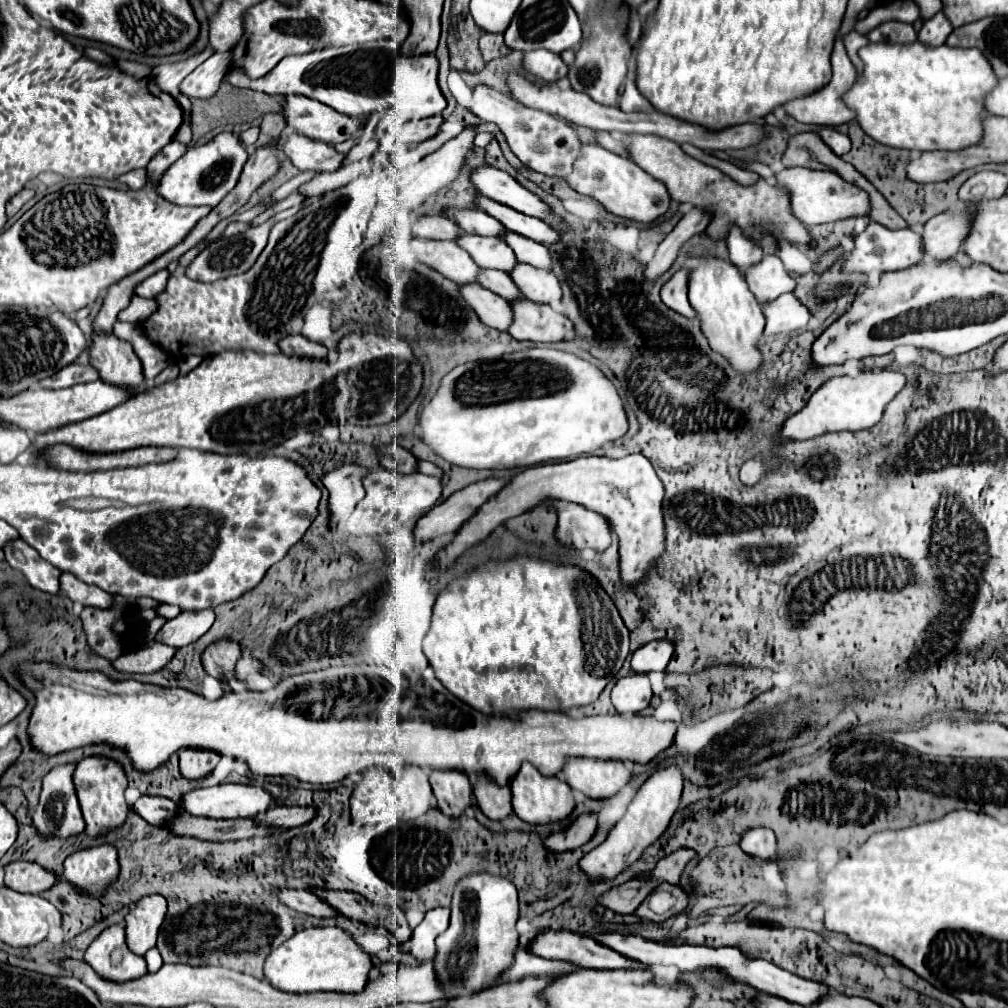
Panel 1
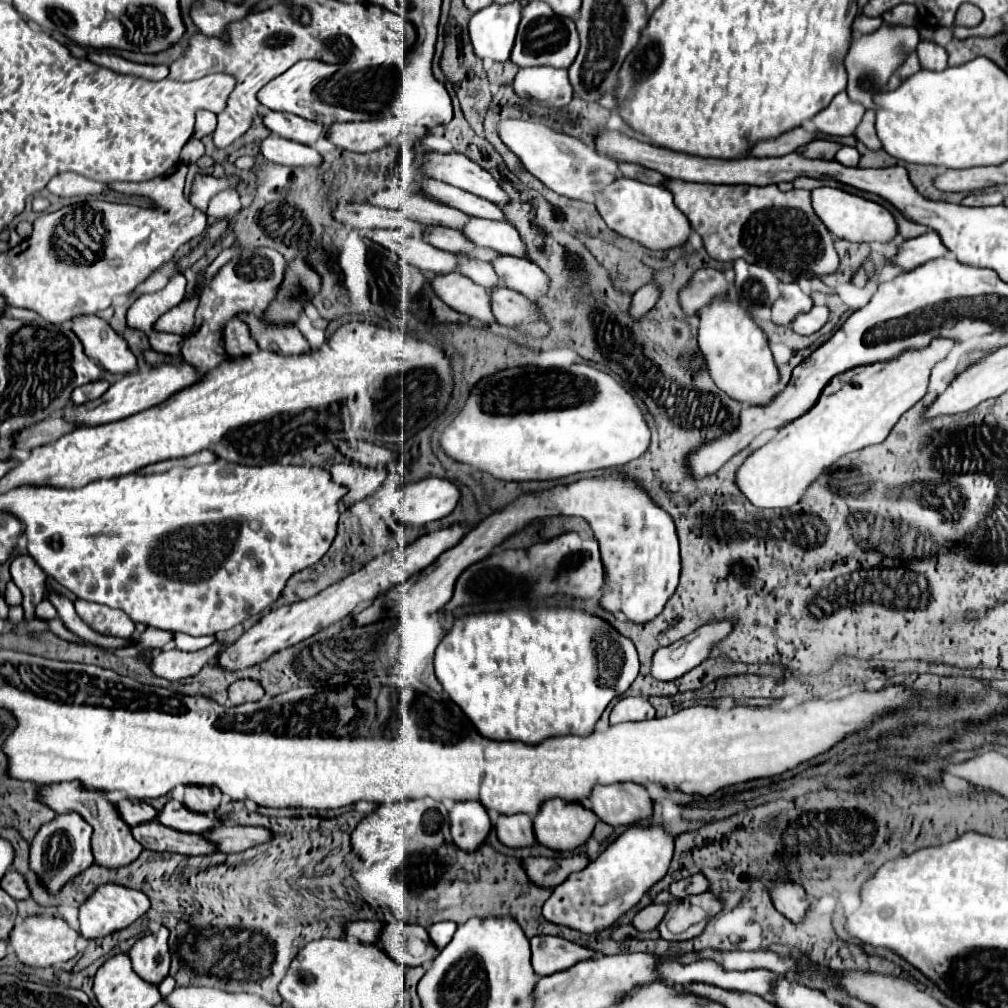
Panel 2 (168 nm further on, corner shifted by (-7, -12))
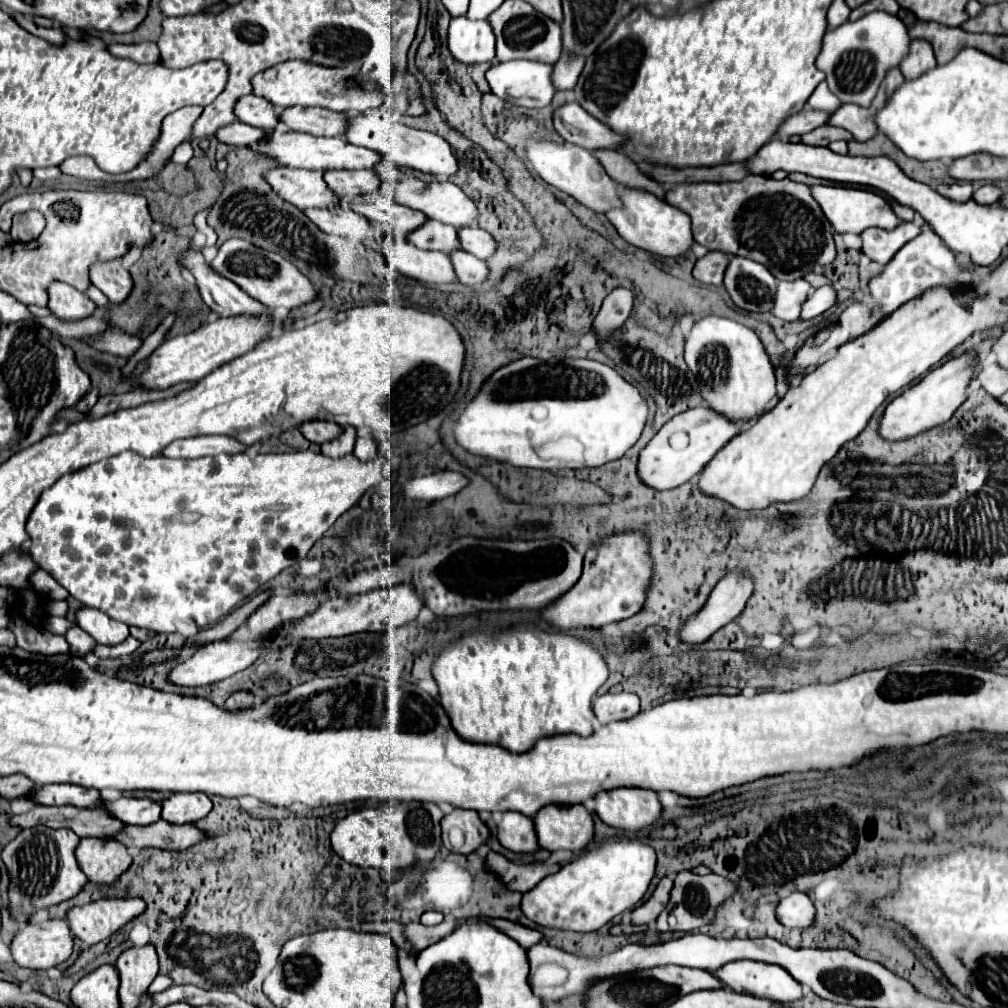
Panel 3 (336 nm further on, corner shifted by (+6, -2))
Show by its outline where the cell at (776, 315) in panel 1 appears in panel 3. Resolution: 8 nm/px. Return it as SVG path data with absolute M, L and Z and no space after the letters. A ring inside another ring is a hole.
M825 284L825 286L813 290L809 300L803 304L801 318L811 320L811 318L823 314L825 310L829 310L835 304L835 300L837 300L837 290L833 288L833 284Z

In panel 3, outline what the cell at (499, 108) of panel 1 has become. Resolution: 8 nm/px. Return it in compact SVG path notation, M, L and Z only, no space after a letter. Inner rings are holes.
M527 142L527 156L535 172L551 186L573 196L579 204L587 206L597 214L607 214L611 208L621 208L621 198L617 194L617 184L607 176L599 160L585 148L575 144L555 144L555 142Z

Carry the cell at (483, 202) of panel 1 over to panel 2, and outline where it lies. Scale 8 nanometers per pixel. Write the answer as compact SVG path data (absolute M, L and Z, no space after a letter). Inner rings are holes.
M426 180L426 182L422 182L422 190L428 196L440 200L442 204L458 208L458 210L462 210L462 212L466 212L470 216L508 222L504 212L496 204L492 204L492 202L480 198L480 196L474 196L470 192L458 190L458 188L450 186L450 184L444 184L444 182L438 182L438 180Z

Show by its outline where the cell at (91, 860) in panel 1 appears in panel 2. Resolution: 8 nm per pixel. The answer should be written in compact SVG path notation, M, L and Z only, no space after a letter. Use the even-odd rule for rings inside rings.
M100 884L94 888L94 892L82 902L80 906L80 932L84 938L102 938L106 934L112 934L116 930L122 930L130 926L136 918L140 918L150 908L150 900L132 888L126 888L122 884Z

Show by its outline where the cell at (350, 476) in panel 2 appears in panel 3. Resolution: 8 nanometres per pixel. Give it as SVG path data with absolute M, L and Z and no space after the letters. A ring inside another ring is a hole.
M343 426L343 432L331 440L331 442L325 442L321 444L321 452L329 458L341 458L349 452L353 452L353 446L355 446L355 428L353 426Z

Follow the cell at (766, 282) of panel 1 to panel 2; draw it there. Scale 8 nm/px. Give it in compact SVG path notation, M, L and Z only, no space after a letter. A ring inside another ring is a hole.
M796 282L782 284L780 296L772 304L772 322L788 326L796 314L808 312L810 308L812 308L812 298L804 294Z

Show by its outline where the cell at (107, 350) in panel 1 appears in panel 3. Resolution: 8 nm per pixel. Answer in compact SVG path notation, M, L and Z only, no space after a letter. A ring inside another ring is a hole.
M53 282L49 286L49 310L63 320L85 318L87 314L93 314L95 308L93 300L69 284Z

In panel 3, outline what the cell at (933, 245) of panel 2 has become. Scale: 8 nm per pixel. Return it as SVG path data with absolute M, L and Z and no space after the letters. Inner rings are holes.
M903 222L895 230L867 228L861 232L861 252L869 256L873 262L885 266L899 248L903 248L909 240L913 240L921 232L921 226L915 222Z

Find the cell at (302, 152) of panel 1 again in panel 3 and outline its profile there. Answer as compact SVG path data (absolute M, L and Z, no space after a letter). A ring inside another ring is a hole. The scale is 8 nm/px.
M239 120L231 122L229 126L221 126L221 130L217 130L215 138L223 144L231 144L231 146L249 146L261 138L265 138L265 130L259 130L259 128L253 128L253 126L247 126Z

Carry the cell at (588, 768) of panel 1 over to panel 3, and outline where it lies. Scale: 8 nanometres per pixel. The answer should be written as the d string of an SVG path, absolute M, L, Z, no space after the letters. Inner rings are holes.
M615 788L597 794L595 812L611 828L639 832L661 818L661 802L653 790Z

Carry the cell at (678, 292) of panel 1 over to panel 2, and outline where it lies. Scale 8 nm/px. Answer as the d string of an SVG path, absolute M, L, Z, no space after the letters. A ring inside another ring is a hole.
M700 268L692 280L680 290L680 308L686 316L696 316L696 312L708 306L716 294L726 294L728 282L720 270Z

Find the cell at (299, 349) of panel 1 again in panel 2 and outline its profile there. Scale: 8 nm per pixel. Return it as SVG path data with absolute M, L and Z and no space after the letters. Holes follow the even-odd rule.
M242 314L242 320L246 320L254 332L254 338L262 350L270 350L276 354L292 356L292 354L306 354L312 352L306 338L300 334L300 330L292 324L288 326L268 326L260 320L256 314Z

